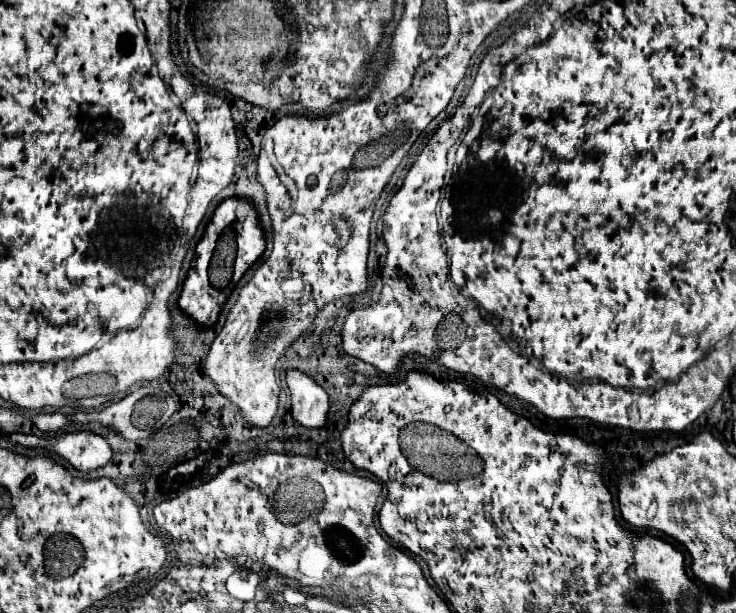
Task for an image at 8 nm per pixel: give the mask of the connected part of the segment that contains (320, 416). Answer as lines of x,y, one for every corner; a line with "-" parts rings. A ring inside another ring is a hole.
286,369
286,383
292,397
292,417
304,427
324,427
328,415
326,391
304,371

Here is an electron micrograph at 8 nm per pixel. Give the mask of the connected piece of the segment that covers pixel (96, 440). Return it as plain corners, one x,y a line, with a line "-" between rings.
92,431
66,433
56,439
50,451
68,459
78,471
92,471
104,467
112,457
112,447
108,445
108,441

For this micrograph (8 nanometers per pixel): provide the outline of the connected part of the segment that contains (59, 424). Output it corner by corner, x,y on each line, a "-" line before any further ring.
56,411
54,413
38,413
38,415
32,417
32,421
40,431
52,433
52,431
58,431
66,425
66,415
56,413

